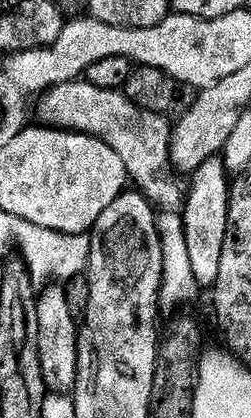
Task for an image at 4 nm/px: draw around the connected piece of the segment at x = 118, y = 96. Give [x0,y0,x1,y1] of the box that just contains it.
[38,78,185,212]

